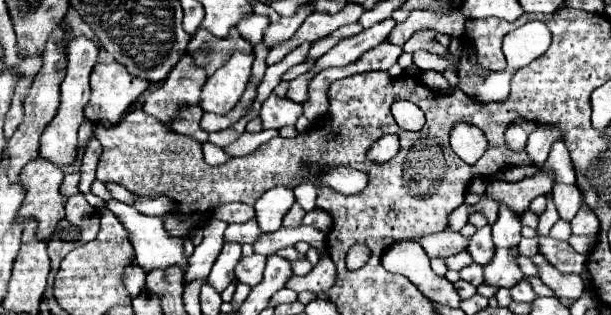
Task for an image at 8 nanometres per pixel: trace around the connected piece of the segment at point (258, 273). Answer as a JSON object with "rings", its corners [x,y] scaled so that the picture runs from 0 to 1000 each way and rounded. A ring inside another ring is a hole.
{"rings":[[[408,810],[408,816],[394,816],[394,829],[385,848],[385,879],[394,898],[404,898],[408,911],[421,905],[430,886],[430,860],[434,860],[434,829],[437,816],[430,810]]]}

